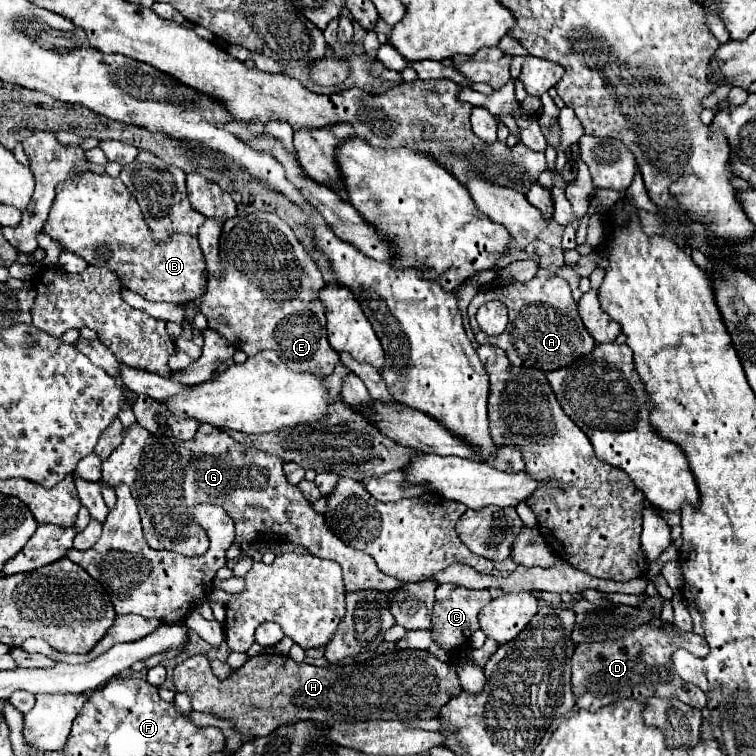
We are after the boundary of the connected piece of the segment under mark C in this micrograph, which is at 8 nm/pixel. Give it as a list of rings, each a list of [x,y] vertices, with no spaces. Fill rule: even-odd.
[[[453,583],[439,585],[435,593],[435,607],[433,607],[433,629],[431,631],[409,631],[401,641],[395,643],[395,647],[429,651],[437,659],[449,661],[451,657],[457,657],[459,651],[469,645],[467,641],[471,633],[479,629],[477,615],[489,601],[491,601],[491,593],[487,589],[465,589]]]

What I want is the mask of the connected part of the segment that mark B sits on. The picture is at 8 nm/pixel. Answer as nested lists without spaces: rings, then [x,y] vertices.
[[[87,171],[73,181],[59,183],[43,233],[57,239],[63,251],[79,255],[89,265],[109,267],[125,283],[123,287],[147,301],[187,305],[207,291],[205,261],[197,237],[173,235],[169,243],[153,243],[137,201],[119,177]]]

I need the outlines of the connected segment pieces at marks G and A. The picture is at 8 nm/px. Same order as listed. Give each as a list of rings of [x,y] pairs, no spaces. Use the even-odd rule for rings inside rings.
[[[135,423],[129,431],[125,431],[125,439],[113,455],[103,461],[101,467],[101,483],[109,487],[119,487],[121,483],[131,489],[133,499],[137,501],[139,515],[141,515],[141,525],[143,525],[143,535],[153,549],[169,549],[187,557],[203,555],[209,547],[207,533],[193,521],[193,507],[199,503],[213,503],[225,509],[225,513],[233,519],[235,523],[235,541],[245,543],[245,541],[283,541],[283,543],[293,543],[305,547],[311,555],[321,557],[321,559],[331,559],[337,561],[343,567],[343,579],[347,591],[393,591],[401,585],[401,581],[385,575],[379,571],[375,565],[373,557],[357,551],[349,545],[345,545],[327,525],[325,517],[317,513],[311,503],[303,497],[299,487],[291,485],[285,479],[283,473],[283,463],[275,455],[265,455],[263,451],[257,451],[253,447],[243,447],[241,443],[233,441],[227,433],[201,425],[197,435],[191,441],[179,441],[179,439],[163,439],[163,437],[153,437],[149,431],[145,431],[139,423]]]
[[[539,269],[537,275],[527,283],[513,283],[509,287],[495,287],[485,293],[477,293],[475,299],[469,303],[469,321],[475,333],[475,341],[479,345],[489,343],[493,347],[503,349],[511,365],[515,367],[523,365],[541,371],[561,369],[573,363],[573,359],[587,355],[595,347],[593,337],[587,333],[585,325],[581,323],[581,317],[577,313],[577,303],[571,297],[571,289],[567,281],[547,269]],[[491,299],[501,301],[509,309],[509,325],[501,335],[483,333],[475,321],[477,309]]]

